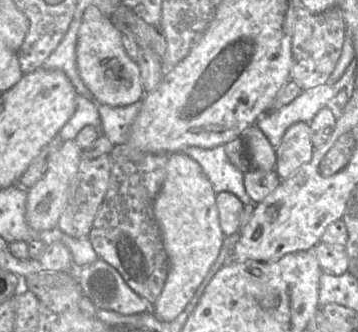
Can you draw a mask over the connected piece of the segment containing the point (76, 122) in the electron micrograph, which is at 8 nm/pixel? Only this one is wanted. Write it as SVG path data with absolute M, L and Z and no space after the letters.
M81 94L76 96L76 110L67 123L60 129L58 135L62 140L74 140L81 129L92 125L101 131L101 118L98 104L94 99L87 98Z

